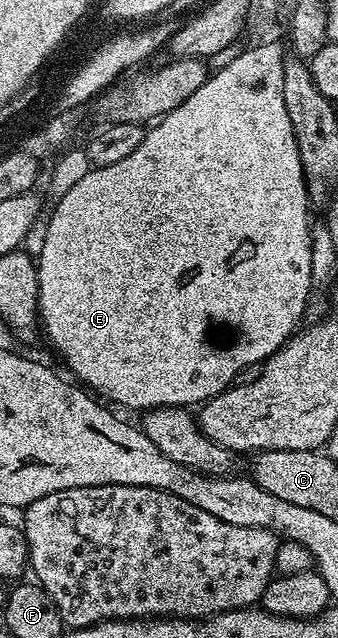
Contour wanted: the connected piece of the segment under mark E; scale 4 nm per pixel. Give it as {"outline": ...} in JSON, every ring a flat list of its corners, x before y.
{"outline":[[265,42,262,46,253,46,250,50,245,50,242,54,237,54,218,74,210,73,205,82,198,88,179,108,161,115,146,129,143,140,139,143,139,148,135,152,130,152,123,160,116,164,107,164,106,166,93,166,87,172,87,176,79,181,79,184,71,188,69,192,61,196,57,201,57,207,53,210,49,222,44,225,46,230,46,239,43,240,43,250,41,254,36,255,37,275,39,276,39,300,37,308,39,311,39,322,45,326,45,334,53,341,55,349,61,353,63,361,69,365,69,370,74,374,72,377,78,383,84,384,94,395,108,400,114,407,126,406,129,410,144,412,146,410,156,410,159,406,184,406,186,408,197,408,202,404,214,398,215,395,221,394,228,390,230,386,238,381,241,371,249,366,256,366,264,363,266,358,283,345,288,338,293,337,295,331,302,325,301,317,305,314,305,309,309,306,309,293,315,289,315,283,311,276,311,236,309,235,311,225,311,203,309,193,305,187,305,173,303,164,299,160,299,148,295,144,295,136,291,128,291,116,287,116,287,104,283,104,283,64,287,57,287,50,277,42]]}

